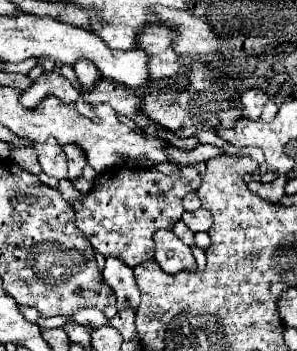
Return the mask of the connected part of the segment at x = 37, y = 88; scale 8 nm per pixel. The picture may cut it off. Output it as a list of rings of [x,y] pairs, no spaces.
[[[47,73],[47,75],[41,75],[39,79],[35,79],[35,83],[27,91],[23,91],[21,105],[25,105],[25,107],[37,107],[47,95],[55,95],[55,97],[59,97],[67,105],[75,105],[77,111],[81,115],[89,117],[91,121],[99,119],[93,113],[93,107],[83,99],[83,95],[63,75],[59,75],[59,73]]]

